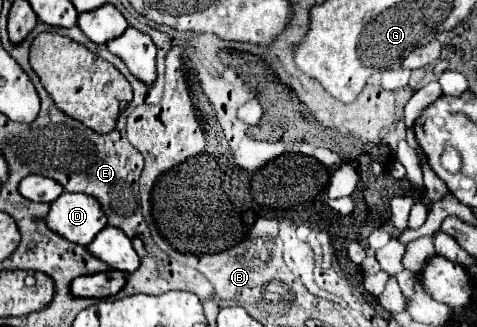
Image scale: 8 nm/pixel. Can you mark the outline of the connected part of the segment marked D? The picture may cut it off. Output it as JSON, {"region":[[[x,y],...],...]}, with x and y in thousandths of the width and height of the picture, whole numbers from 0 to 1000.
{"region":[[[130,590],[96,670],[109,706],[164,749],[184,749],[226,682],[210,621],[180,590]]]}

